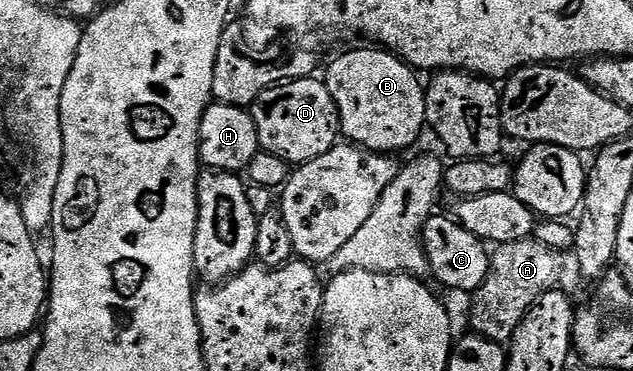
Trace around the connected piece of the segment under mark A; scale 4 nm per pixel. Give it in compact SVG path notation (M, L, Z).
M535 237L497 245L491 253L491 269L479 290L471 295L470 324L475 335L499 344L509 343L526 314L546 293L553 291L564 272L564 256L543 246Z

